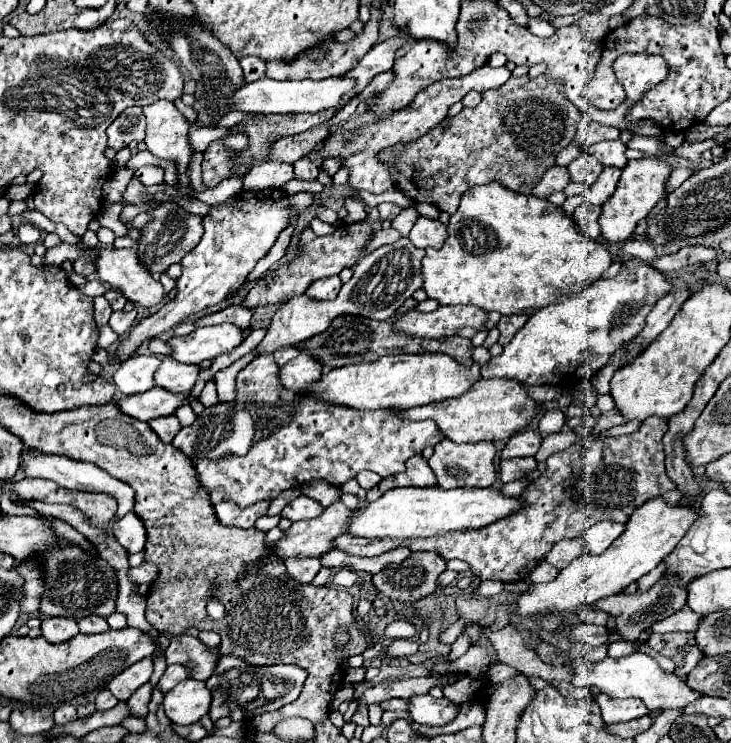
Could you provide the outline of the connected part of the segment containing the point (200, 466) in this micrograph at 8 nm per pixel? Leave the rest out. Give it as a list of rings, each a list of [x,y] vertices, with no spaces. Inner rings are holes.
[[[262,355],[250,361],[236,379],[236,399],[230,403],[216,403],[188,427],[182,427],[172,445],[192,459],[198,483],[208,491],[212,505],[220,501],[234,501],[238,507],[250,507],[256,501],[272,501],[282,491],[300,487],[312,479],[324,479],[334,487],[344,485],[360,471],[368,469],[382,477],[390,477],[404,469],[406,459],[420,455],[424,447],[434,447],[444,439],[432,419],[410,421],[402,417],[400,409],[352,409],[336,403],[326,403],[314,395],[292,393],[282,387],[280,367],[272,355]],[[224,409],[248,409],[254,423],[260,423],[262,439],[256,441],[246,457],[210,459],[200,455],[190,443],[190,435],[206,433],[208,419],[216,419]]]

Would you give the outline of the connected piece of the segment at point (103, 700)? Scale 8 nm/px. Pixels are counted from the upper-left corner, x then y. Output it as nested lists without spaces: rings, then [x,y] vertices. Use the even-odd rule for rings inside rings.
[[[102,689],[98,693],[98,697],[96,697],[96,709],[98,711],[108,711],[108,709],[112,709],[116,705],[118,705],[118,699],[108,689]]]

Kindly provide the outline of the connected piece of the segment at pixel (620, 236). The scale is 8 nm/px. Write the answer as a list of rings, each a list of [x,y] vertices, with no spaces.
[[[644,157],[644,159],[632,159],[628,161],[620,183],[614,191],[614,195],[602,205],[602,213],[600,213],[600,231],[602,231],[602,239],[608,245],[616,245],[626,241],[628,237],[632,237],[632,231],[636,227],[636,223],[640,219],[644,219],[648,215],[648,211],[658,203],[658,199],[664,195],[664,183],[670,177],[670,165],[656,159],[656,157]]]

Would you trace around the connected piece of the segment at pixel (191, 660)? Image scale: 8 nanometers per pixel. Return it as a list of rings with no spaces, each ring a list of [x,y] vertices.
[[[176,635],[166,649],[166,663],[184,663],[192,669],[192,677],[206,681],[210,671],[214,671],[214,659],[218,659],[218,649],[206,647],[198,637]]]

